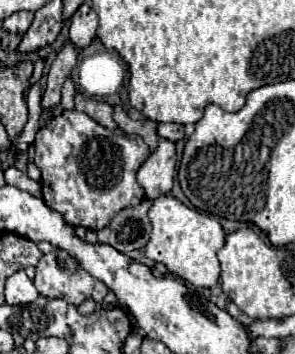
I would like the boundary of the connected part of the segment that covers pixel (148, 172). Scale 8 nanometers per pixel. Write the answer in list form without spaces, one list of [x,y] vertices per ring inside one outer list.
[[[160,140],[158,148],[140,166],[136,180],[144,188],[148,198],[158,198],[172,190],[176,172],[176,148],[168,140]]]

